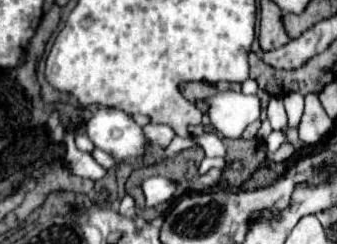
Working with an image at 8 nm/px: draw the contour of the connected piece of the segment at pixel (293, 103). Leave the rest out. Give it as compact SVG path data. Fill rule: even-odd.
M288 93L284 97L284 105L286 105L286 113L288 113L288 121L292 129L298 129L302 111L304 111L304 97L300 93Z

